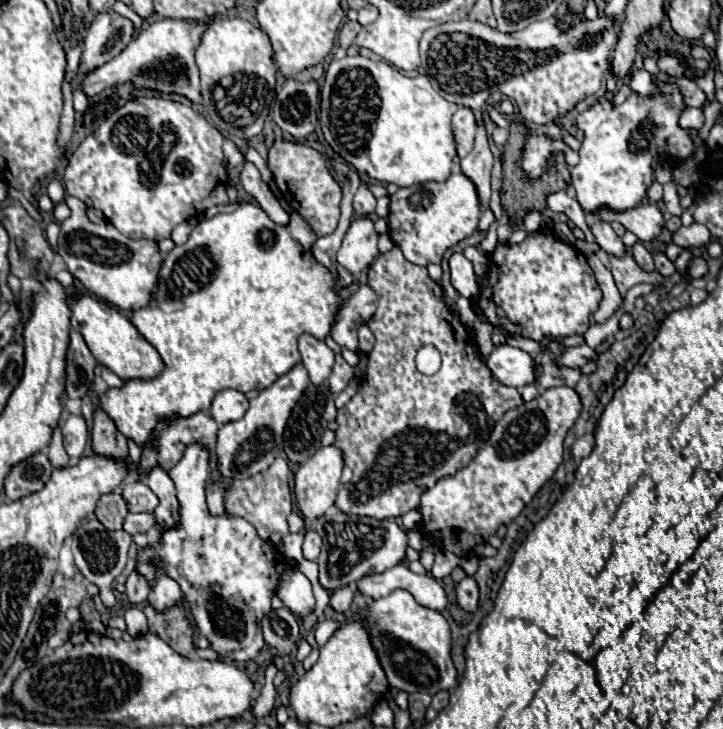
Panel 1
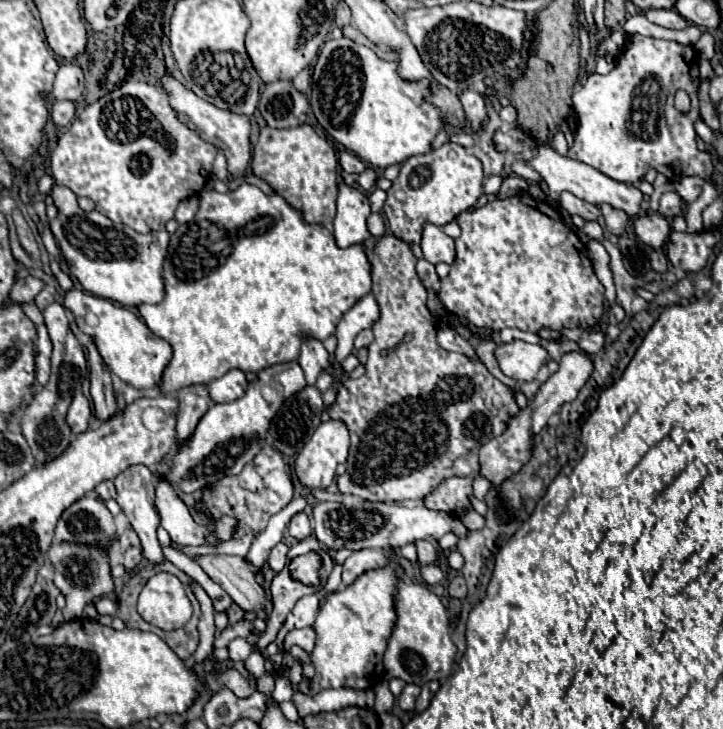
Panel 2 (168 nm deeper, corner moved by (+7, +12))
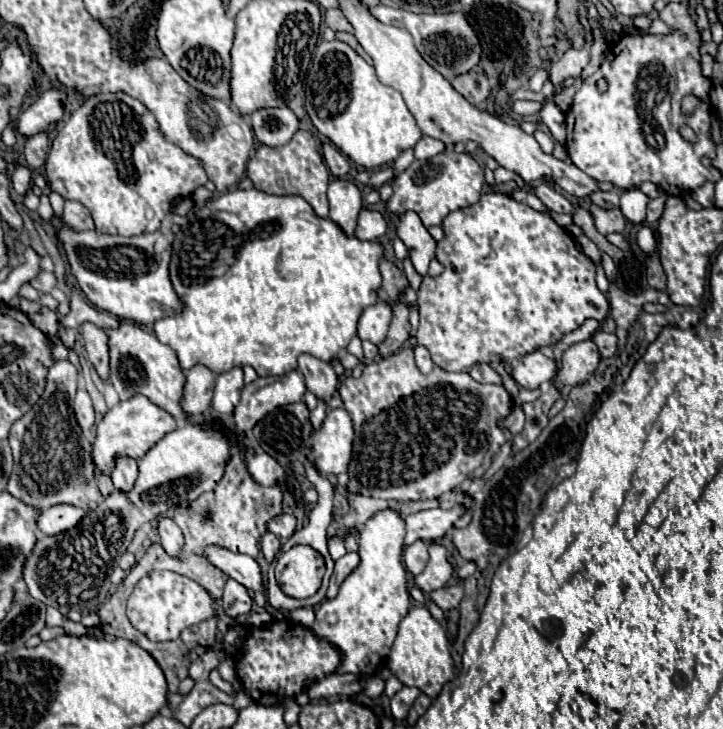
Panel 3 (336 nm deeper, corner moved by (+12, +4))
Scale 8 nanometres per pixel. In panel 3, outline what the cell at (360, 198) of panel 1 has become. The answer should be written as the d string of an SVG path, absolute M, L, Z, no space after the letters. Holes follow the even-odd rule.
M324 142L324 144L322 144L322 156L324 156L326 166L330 168L330 172L332 172L336 178L346 178L346 174L348 174L348 170L350 170L350 162L348 162L348 158L346 158L334 144Z

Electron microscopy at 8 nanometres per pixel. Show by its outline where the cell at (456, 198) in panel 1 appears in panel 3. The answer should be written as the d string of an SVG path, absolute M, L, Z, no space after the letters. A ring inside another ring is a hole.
M444 150L422 162L414 160L402 174L392 180L390 186L394 188L394 194L388 200L390 212L414 210L424 226L440 226L448 212L476 204L484 186L484 168L474 156Z

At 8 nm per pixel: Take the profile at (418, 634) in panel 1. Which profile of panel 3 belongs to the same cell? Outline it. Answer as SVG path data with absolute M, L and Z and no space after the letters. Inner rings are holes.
M412 606L408 616L400 622L398 636L396 636L392 652L388 656L388 666L402 684L416 686L430 698L436 698L440 694L442 686L454 678L454 660L448 650L446 632L432 618L428 608Z

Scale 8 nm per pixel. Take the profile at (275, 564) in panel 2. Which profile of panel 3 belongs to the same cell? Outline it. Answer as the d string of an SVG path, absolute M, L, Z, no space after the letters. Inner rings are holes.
M264 532L262 534L260 546L262 546L262 552L264 552L264 556L266 556L268 562L272 562L274 556L280 552L280 540L272 532Z

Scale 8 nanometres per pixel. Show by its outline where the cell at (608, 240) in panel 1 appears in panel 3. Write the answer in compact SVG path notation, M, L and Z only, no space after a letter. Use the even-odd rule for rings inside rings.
M538 184L534 190L532 190L540 202L552 210L552 212L566 212L566 214L572 214L572 202L560 192L560 190L554 190L554 186L548 186L548 184Z

